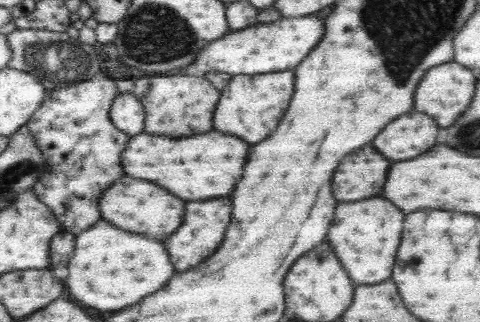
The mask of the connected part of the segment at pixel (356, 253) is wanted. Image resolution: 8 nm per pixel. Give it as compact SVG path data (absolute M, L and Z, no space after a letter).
M370 197L354 203L338 203L334 207L334 219L328 227L326 241L342 269L354 283L372 285L390 277L394 253L400 243L402 219L404 215L382 197Z

